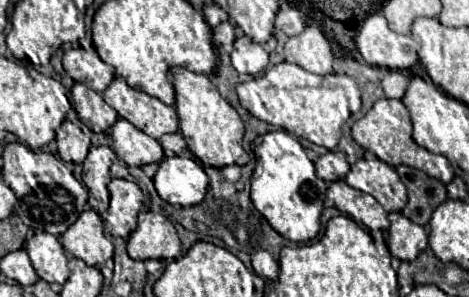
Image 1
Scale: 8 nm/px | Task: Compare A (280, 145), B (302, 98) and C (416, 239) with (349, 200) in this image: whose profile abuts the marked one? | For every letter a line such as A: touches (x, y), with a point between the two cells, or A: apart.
A: touches (326, 191)
B: apart
C: touches (389, 222)

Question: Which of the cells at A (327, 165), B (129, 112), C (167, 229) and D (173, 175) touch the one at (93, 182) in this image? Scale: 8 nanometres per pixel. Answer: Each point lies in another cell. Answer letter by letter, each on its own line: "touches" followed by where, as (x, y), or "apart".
A: apart
B: apart
C: apart
D: apart

